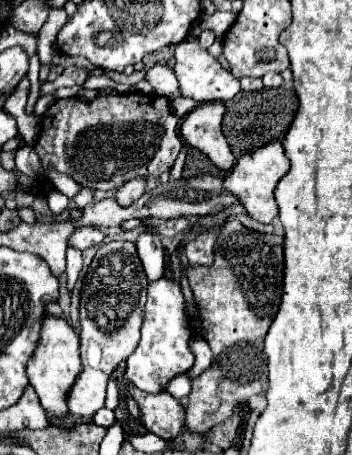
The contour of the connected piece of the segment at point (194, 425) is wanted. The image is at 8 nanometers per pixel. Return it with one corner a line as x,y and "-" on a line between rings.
231,220
221,228
217,246
215,246
215,264
213,266
189,266
187,278
199,306
199,318
203,326
205,340
213,350
213,364
207,372
193,380
193,390
187,396
187,430
191,434
203,436
209,428
219,422
225,422
233,410
247,402
251,396
261,394
267,386
267,356
263,352
263,338
277,314
283,292
283,236
263,234
249,228
243,228
241,222

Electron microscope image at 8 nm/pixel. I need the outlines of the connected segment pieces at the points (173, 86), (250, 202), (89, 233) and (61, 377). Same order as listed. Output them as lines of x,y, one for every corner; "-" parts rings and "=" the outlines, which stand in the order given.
155,64
147,76
145,76
151,86
155,88
155,92
159,96
167,96
167,98
173,98
175,94
179,94
179,82
177,82
177,76
175,72
169,68
169,66
161,66
161,64
=
273,140
273,142
257,148
255,152
245,152
235,162
231,172
227,174
223,186
229,192
233,192
233,194
237,194
241,198
241,202
243,202
243,206
249,212
251,218
255,218
261,224
269,224
277,216
277,202
275,202
273,190
275,190
277,182
289,172
289,168
291,168
291,162
289,162
289,158
283,152
281,142
=
77,228
71,238
69,238
69,246
75,250
87,250
91,246
99,246
103,244
105,234
99,228
=
45,314
39,344
27,362
27,378
29,384
35,388
43,408
53,418
65,418
67,416
67,404
65,396
71,390
71,382
81,372
81,360
79,360
79,336
73,332
69,322
65,318
57,318
53,314

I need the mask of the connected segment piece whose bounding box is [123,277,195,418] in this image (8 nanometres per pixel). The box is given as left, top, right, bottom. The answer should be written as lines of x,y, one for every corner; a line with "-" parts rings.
163,277
161,280
149,284
147,294
149,296
147,296
147,304
145,304
141,340
139,340
135,352
127,358
127,370
123,374
127,406
129,406
129,412
133,418
139,418
139,408
127,392
127,382
131,382
135,388
145,390
145,392
161,392
161,390
165,390
165,386
171,378
185,374
195,362
195,356
191,352
191,340
195,338
195,328
191,326
191,320
187,316
185,296
181,292
181,286
173,280

